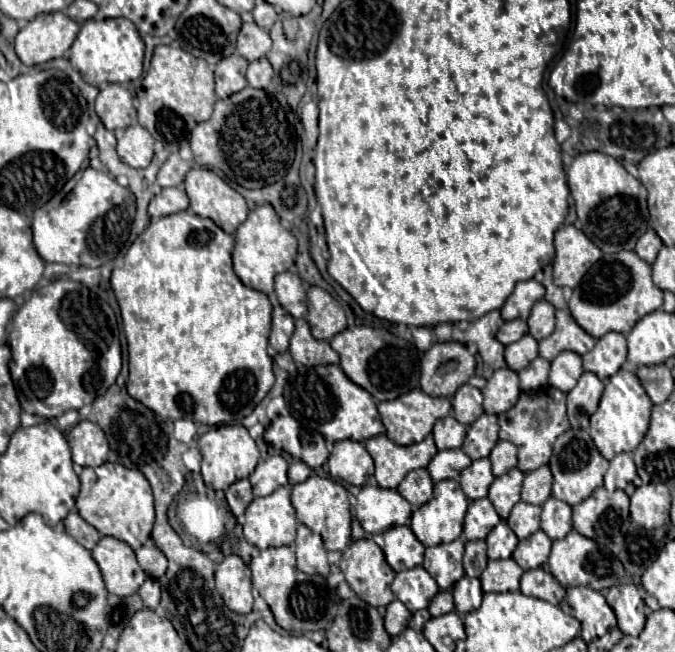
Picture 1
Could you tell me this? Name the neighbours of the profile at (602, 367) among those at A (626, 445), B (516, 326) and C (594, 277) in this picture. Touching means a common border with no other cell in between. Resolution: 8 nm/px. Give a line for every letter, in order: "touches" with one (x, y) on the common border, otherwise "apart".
A: touches (614, 374)
B: apart
C: touches (611, 331)

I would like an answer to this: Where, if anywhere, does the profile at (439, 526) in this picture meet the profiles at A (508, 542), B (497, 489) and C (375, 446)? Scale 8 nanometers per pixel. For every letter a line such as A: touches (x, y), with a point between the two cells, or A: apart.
A: apart
B: apart
C: apart

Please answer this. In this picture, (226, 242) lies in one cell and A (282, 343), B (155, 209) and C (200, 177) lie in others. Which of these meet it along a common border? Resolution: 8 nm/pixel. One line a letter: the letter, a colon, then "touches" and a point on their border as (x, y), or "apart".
A: touches (270, 324)
B: touches (170, 213)
C: touches (212, 221)

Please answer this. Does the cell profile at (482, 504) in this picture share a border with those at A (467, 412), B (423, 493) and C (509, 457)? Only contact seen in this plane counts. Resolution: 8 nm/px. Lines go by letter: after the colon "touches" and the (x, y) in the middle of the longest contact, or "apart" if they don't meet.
A: apart
B: apart
C: apart

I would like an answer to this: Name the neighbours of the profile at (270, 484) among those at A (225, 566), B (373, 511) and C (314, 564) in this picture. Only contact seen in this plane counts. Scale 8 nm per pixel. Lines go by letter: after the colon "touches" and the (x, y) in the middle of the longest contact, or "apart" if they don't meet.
A: apart
B: apart
C: apart

